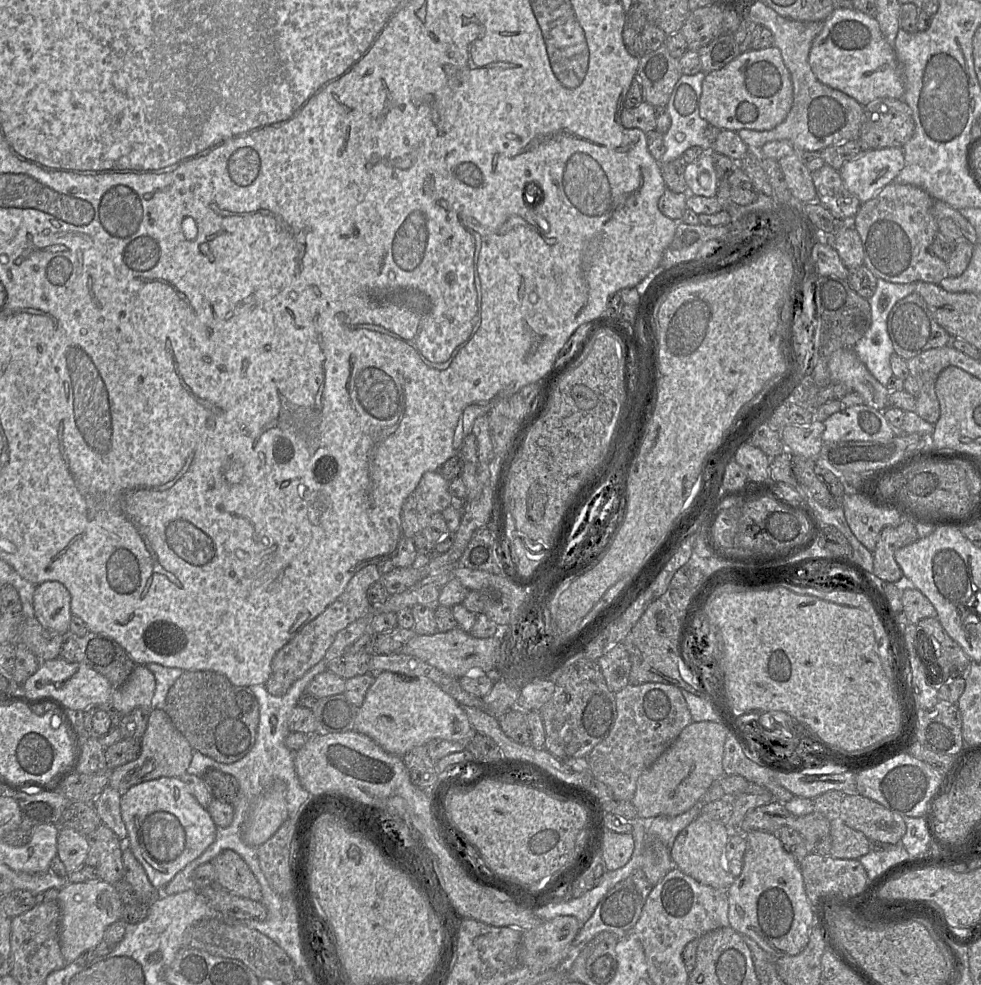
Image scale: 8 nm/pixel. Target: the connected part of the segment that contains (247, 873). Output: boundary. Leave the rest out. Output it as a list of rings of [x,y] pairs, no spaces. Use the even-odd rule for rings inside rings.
[[[224,850],[210,861],[215,869],[215,885],[243,898],[261,901],[259,882],[244,859],[234,850]]]

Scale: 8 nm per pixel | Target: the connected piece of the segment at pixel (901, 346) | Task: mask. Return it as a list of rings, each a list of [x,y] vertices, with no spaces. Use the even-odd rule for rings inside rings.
[[[913,292],[898,301],[887,319],[887,331],[893,350],[905,360],[920,353],[951,344],[952,337],[935,321],[922,297]]]

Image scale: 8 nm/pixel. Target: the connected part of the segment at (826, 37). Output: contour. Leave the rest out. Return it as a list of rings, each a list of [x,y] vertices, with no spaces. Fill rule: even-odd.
[[[836,7],[813,40],[808,62],[816,78],[867,106],[879,98],[902,99],[905,88],[894,47],[883,36],[874,16],[852,7]]]

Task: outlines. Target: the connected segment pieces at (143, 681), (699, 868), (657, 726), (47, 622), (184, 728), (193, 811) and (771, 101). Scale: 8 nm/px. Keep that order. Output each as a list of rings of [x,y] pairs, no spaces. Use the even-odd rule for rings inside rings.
[[[136,665],[127,682],[114,689],[110,701],[122,716],[136,708],[151,710],[155,688],[156,680],[153,673],[145,665]]]
[[[699,815],[676,837],[671,848],[671,859],[679,870],[701,884],[727,892],[735,879],[725,865],[725,848],[731,834],[732,831],[725,825]]]
[[[628,684],[615,693],[615,701],[614,724],[607,737],[591,750],[586,759],[593,777],[612,789],[615,800],[632,801],[639,776],[692,723],[692,716],[681,690],[671,684]]]
[[[45,581],[39,584],[33,596],[35,618],[47,628],[61,635],[69,630],[72,617],[71,595],[59,581]]]
[[[185,671],[169,689],[164,710],[194,751],[217,762],[236,762],[255,744],[259,724],[258,700],[248,686],[233,685],[223,674]]]
[[[161,777],[158,779],[146,781],[132,786],[121,797],[121,814],[128,832],[128,839],[125,846],[128,846],[136,859],[143,866],[150,883],[158,890],[163,888],[190,862],[198,858],[216,839],[217,826],[206,808],[204,808],[190,792],[189,787],[179,777]]]
[[[768,48],[740,53],[719,70],[707,72],[702,82],[699,115],[721,130],[771,130],[780,124],[791,109],[792,82],[780,50]]]

